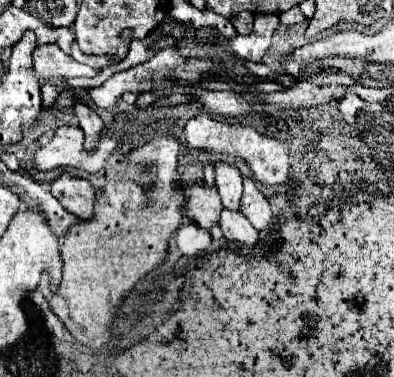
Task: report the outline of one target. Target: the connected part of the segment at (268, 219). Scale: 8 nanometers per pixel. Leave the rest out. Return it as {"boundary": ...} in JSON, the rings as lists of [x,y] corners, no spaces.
{"boundary":[[[245,179],[243,181],[243,199],[241,199],[241,213],[249,219],[249,223],[257,231],[265,231],[273,225],[273,211],[269,207],[269,201],[257,191],[255,181]]]}

